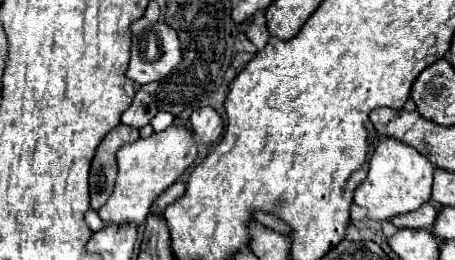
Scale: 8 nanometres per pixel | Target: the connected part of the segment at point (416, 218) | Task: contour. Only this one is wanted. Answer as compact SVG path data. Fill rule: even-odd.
M427 203L423 207L419 207L415 213L405 213L403 217L395 217L393 225L401 227L409 227L409 229L429 229L437 219L437 209Z

